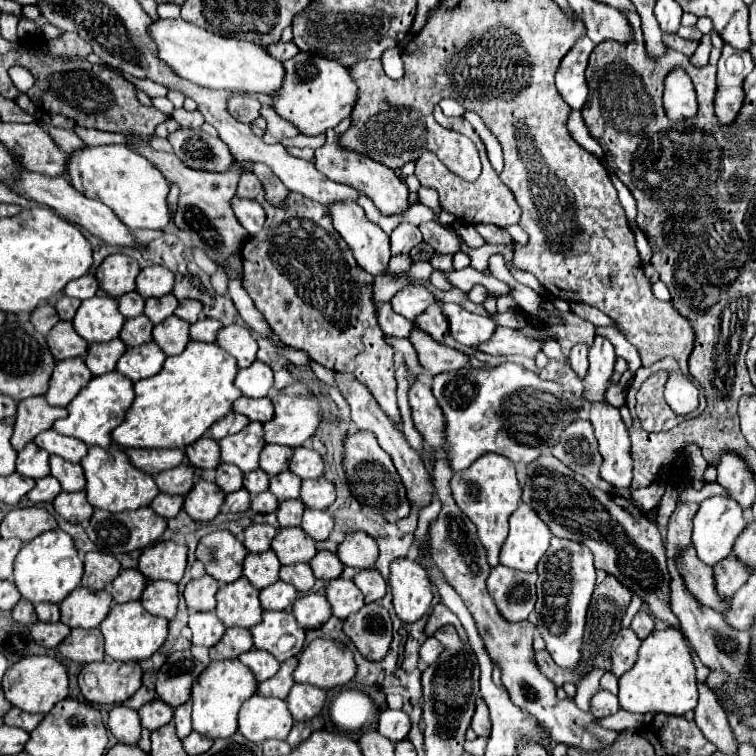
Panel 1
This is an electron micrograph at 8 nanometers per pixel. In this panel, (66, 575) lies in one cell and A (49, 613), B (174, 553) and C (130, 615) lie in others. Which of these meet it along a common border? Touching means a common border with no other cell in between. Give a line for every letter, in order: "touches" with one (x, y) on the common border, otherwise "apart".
A: touches (47, 602)
B: apart
C: apart

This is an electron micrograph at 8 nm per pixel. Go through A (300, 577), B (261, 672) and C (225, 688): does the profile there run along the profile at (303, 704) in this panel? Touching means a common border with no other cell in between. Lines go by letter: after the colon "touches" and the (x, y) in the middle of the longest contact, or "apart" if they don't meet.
A: apart
B: apart
C: apart

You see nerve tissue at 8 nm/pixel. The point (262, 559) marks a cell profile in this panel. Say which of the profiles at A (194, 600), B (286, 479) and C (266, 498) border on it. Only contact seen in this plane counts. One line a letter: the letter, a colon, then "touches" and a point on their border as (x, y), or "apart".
A: apart
B: apart
C: apart

